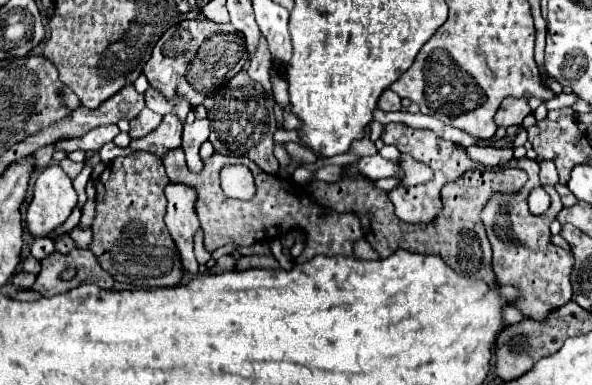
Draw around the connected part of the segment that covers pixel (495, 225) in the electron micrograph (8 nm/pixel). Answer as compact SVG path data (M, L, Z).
M528 157L514 159L514 167L520 167L528 173L526 187L520 189L518 195L494 195L488 205L482 211L482 221L488 231L488 239L492 243L494 251L494 273L498 287L512 285L518 289L518 297L510 301L512 307L520 309L526 317L532 319L544 319L552 309L566 305L572 299L572 285L570 285L570 273L574 265L574 257L570 251L564 251L560 247L552 247L550 243L550 229L548 225L556 219L556 215L562 209L560 197L554 187L546 185L546 193L552 197L552 205L546 211L546 215L532 215L528 209L528 195L536 187L544 187L540 183L538 171L540 165Z

